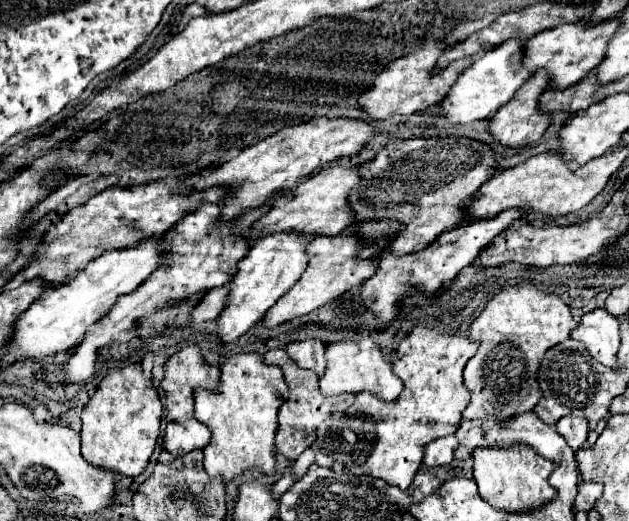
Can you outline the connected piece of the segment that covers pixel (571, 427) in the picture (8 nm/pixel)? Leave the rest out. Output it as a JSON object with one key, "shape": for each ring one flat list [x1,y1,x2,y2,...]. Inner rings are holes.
{"shape":[[564,416,558,424,556,424,558,432,566,438,568,446,572,450,578,450,586,444,586,436,588,436,588,422,582,416]]}

